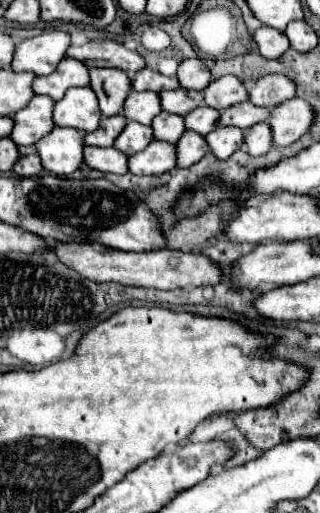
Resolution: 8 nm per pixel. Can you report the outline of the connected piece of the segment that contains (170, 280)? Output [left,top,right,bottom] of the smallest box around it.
[54,243,220,289]

